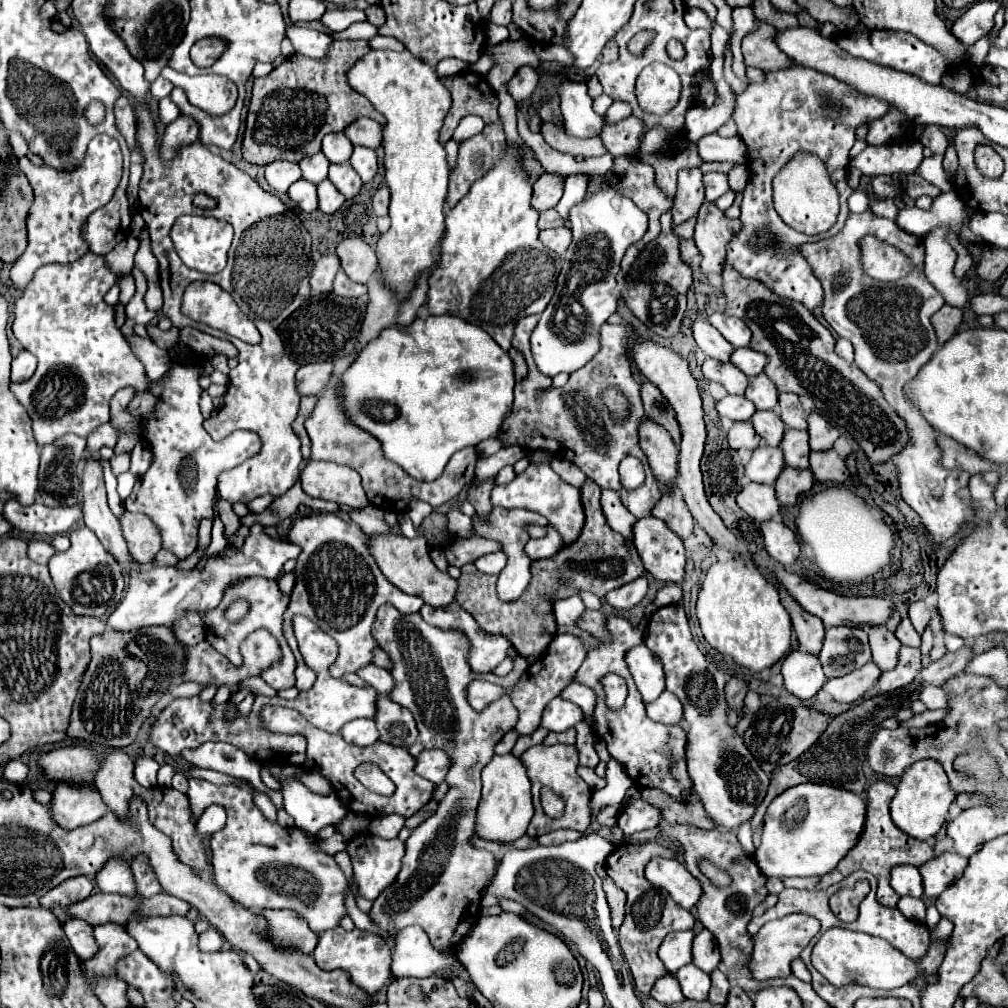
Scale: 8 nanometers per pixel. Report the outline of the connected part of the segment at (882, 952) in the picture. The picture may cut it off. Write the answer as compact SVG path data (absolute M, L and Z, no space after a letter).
M832 927L822 933L820 941L812 949L812 965L834 985L864 985L870 989L896 989L912 981L918 975L916 963L894 949L890 943L882 941L880 937L872 937L866 933Z

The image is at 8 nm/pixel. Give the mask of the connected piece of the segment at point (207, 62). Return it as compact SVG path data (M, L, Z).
M218 37L202 39L191 48L191 59L198 67L210 67L226 49L226 41Z

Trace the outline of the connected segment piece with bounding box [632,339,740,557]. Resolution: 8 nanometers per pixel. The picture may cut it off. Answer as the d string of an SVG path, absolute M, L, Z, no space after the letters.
M638 341L634 347L632 347L632 357L640 369L642 375L648 377L648 381L652 381L662 393L664 397L670 401L670 405L674 407L676 411L676 419L682 427L682 443L678 445L680 449L680 473L678 473L678 487L684 495L684 501L696 521L698 527L702 527L710 539L716 543L718 549L726 549L730 551L734 557L740 555L738 547L736 547L736 537L732 535L732 531L726 529L726 525L722 523L722 519L714 513L714 509L710 507L708 499L706 499L706 493L704 493L704 485L702 485L702 471L700 471L700 457L702 457L702 451L704 451L704 441L706 441L706 427L704 427L704 413L702 413L702 399L698 395L698 387L696 387L696 379L692 377L690 369L688 369L688 363L674 351L658 345L658 343L652 343L652 341Z

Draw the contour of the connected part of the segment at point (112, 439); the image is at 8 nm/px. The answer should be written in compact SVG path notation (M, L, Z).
M104 423L102 427L98 427L90 437L88 437L88 447L84 451L84 459L88 459L92 453L98 453L98 449L102 445L110 445L114 447L116 441L120 437L120 431L116 427L112 427L112 423Z

